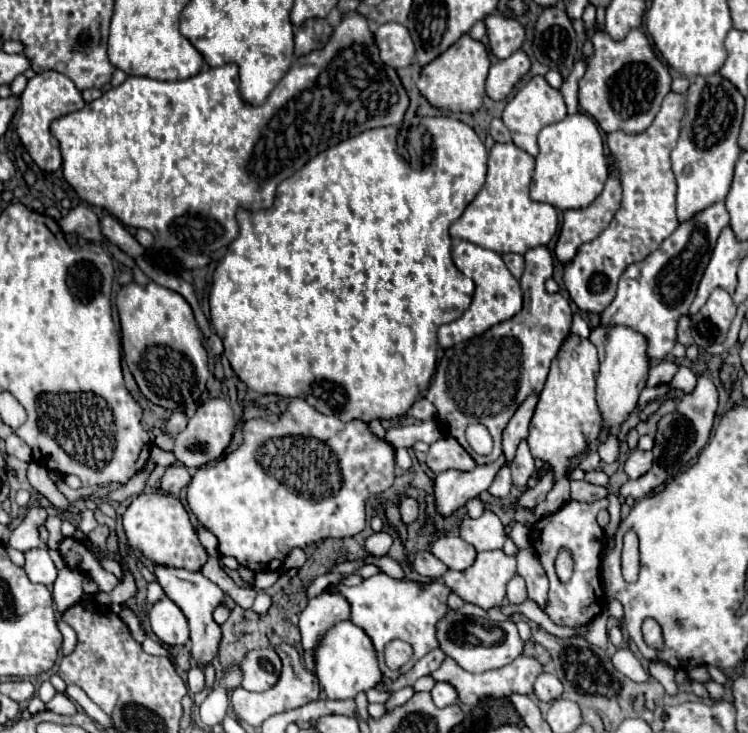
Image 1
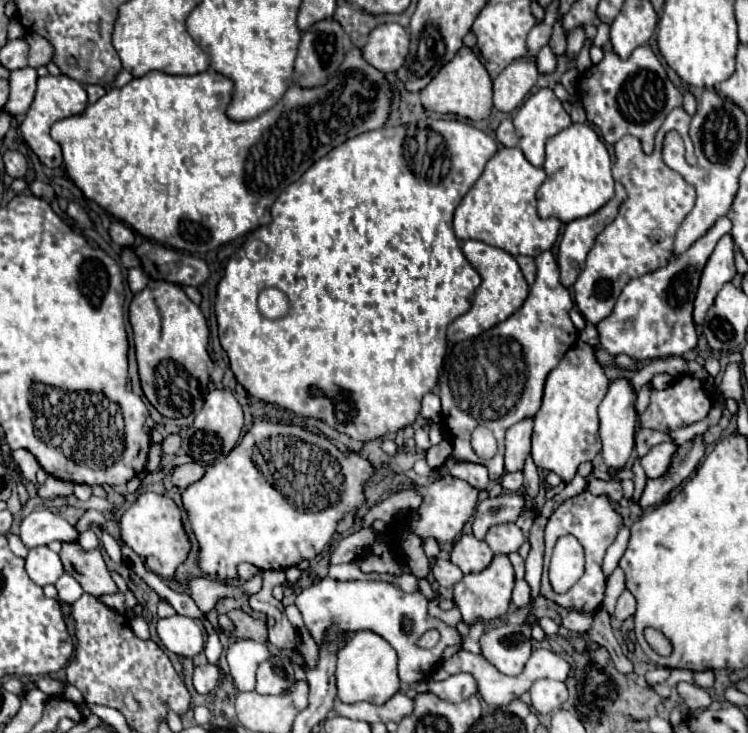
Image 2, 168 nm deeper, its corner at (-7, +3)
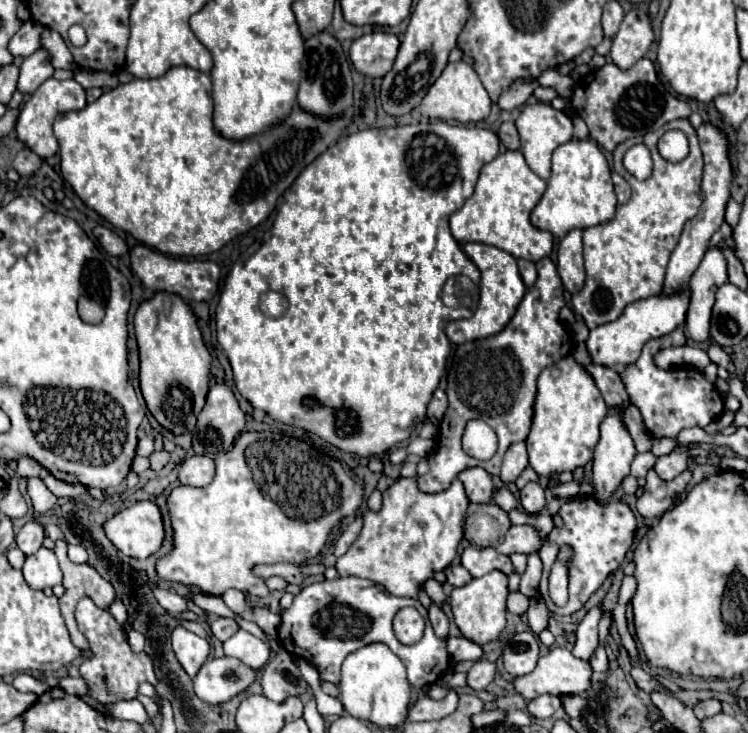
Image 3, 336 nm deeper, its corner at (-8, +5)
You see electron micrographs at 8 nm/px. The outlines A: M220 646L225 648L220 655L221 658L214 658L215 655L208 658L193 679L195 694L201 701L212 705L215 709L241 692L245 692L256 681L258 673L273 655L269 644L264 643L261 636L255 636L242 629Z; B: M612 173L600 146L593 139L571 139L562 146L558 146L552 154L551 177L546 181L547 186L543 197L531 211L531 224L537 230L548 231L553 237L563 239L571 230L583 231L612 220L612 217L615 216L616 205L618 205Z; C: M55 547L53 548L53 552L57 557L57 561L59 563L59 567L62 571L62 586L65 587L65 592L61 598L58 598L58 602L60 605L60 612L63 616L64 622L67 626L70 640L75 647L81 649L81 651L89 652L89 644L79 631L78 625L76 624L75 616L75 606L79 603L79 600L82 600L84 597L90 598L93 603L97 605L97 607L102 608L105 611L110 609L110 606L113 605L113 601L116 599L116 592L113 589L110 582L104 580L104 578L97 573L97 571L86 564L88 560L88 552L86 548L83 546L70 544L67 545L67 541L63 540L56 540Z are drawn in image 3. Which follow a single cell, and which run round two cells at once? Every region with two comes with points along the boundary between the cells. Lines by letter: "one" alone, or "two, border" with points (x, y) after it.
A: two, border (222, 654), (234, 656), (259, 671)
B: one
C: two, border (68, 545), (67, 556), (74, 563), (85, 564)

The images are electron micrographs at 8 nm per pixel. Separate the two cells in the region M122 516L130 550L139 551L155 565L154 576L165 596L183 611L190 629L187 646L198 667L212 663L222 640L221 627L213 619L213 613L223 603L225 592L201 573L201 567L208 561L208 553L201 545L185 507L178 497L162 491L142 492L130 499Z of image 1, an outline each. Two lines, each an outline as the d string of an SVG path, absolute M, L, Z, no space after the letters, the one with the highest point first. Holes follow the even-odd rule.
M162 491L153 493L142 492L140 495L130 499L129 507L123 512L122 516L123 529L125 530L130 550L133 552L139 551L153 565L199 571L205 565L205 562L208 561L208 553L206 553L206 549L201 545L198 532L195 532L189 520L189 515L187 515L187 511L178 497L164 494Z
M156 565L154 576L158 584L163 589L165 596L169 597L187 619L190 629L190 639L187 646L190 648L192 657L196 660L199 668L212 663L214 657L218 654L219 645L222 640L221 627L213 619L213 613L216 607L223 603L225 592L221 590L213 581L207 579L201 570L188 571L188 569L164 567Z

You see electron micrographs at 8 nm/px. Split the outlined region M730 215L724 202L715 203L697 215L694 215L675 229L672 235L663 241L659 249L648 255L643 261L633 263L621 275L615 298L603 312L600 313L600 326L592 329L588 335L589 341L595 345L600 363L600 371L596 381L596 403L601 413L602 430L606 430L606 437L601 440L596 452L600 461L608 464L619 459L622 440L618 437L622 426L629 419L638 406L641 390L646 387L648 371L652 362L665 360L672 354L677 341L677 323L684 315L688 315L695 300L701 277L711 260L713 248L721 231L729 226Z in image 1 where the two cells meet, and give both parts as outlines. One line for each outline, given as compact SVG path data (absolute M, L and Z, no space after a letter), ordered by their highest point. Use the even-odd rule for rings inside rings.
M724 202L715 203L707 207L697 215L694 215L675 229L672 235L663 241L659 249L648 255L643 261L633 263L627 267L627 270L621 275L615 298L603 312L600 313L600 326L604 328L614 328L615 326L624 326L633 329L636 333L643 335L647 342L646 354L650 361L665 360L667 355L672 354L672 349L677 341L677 323L684 315L688 315L690 307L695 300L698 291L698 285L701 277L707 268L708 261L711 260L713 248L721 231L729 226L730 215L725 208Z
M599 326L592 329L588 339L592 345L595 345L598 352L600 371L596 381L596 403L601 413L602 430L606 430L606 437L601 440L596 452L601 462L611 464L619 459L622 440L618 434L629 419L629 414L638 406L639 395L646 387L652 361L647 357L647 342L644 341L643 335L633 329L624 326L614 328Z

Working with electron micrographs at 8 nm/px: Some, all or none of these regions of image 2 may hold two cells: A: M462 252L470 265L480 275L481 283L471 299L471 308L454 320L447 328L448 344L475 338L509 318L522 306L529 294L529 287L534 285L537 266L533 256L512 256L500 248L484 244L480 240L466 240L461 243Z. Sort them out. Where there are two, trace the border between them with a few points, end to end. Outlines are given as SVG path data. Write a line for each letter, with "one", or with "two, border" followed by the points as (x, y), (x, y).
A: two, border (515, 257), (514, 259), (519, 265), (519, 270), (529, 286)

